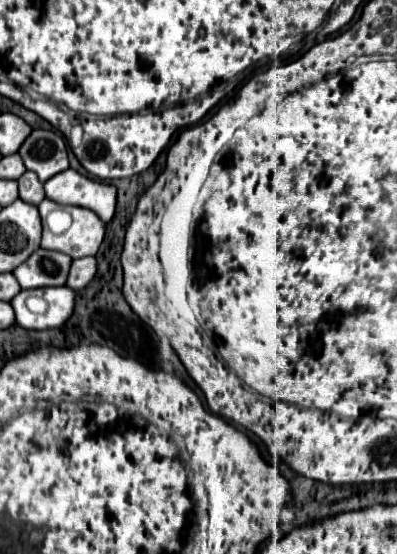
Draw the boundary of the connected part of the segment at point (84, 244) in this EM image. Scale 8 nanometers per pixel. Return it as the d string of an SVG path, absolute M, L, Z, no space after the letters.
M44 199L38 205L38 209L40 209L40 217L42 217L42 247L44 249L62 251L62 253L70 255L72 259L98 253L98 247L104 241L106 225L96 213L92 213L90 209L84 209L84 207L60 205L50 199Z

